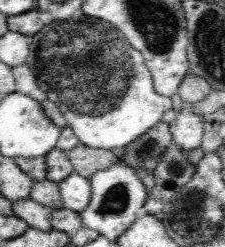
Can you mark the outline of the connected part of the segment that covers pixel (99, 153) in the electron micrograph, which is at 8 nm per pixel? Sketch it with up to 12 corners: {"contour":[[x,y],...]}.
{"contour":[[82,142],[66,154],[88,180],[121,160],[109,149]]}

